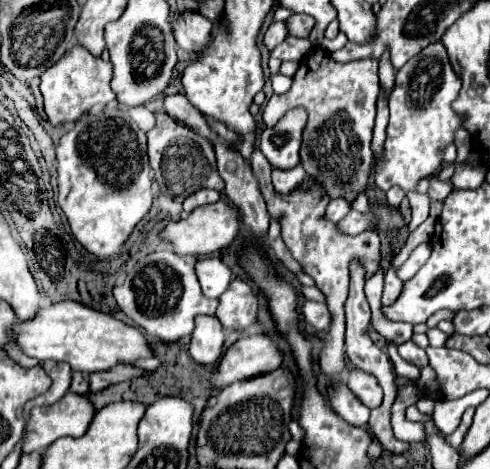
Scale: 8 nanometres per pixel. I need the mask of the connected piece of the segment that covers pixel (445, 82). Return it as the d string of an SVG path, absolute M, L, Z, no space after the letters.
M432 43L410 59L398 73L390 93L390 123L382 157L374 167L374 183L387 192L394 185L414 191L416 183L440 169L440 149L454 141L454 131L462 127L460 115L452 111L452 99L460 91L460 77L452 71L442 43Z

